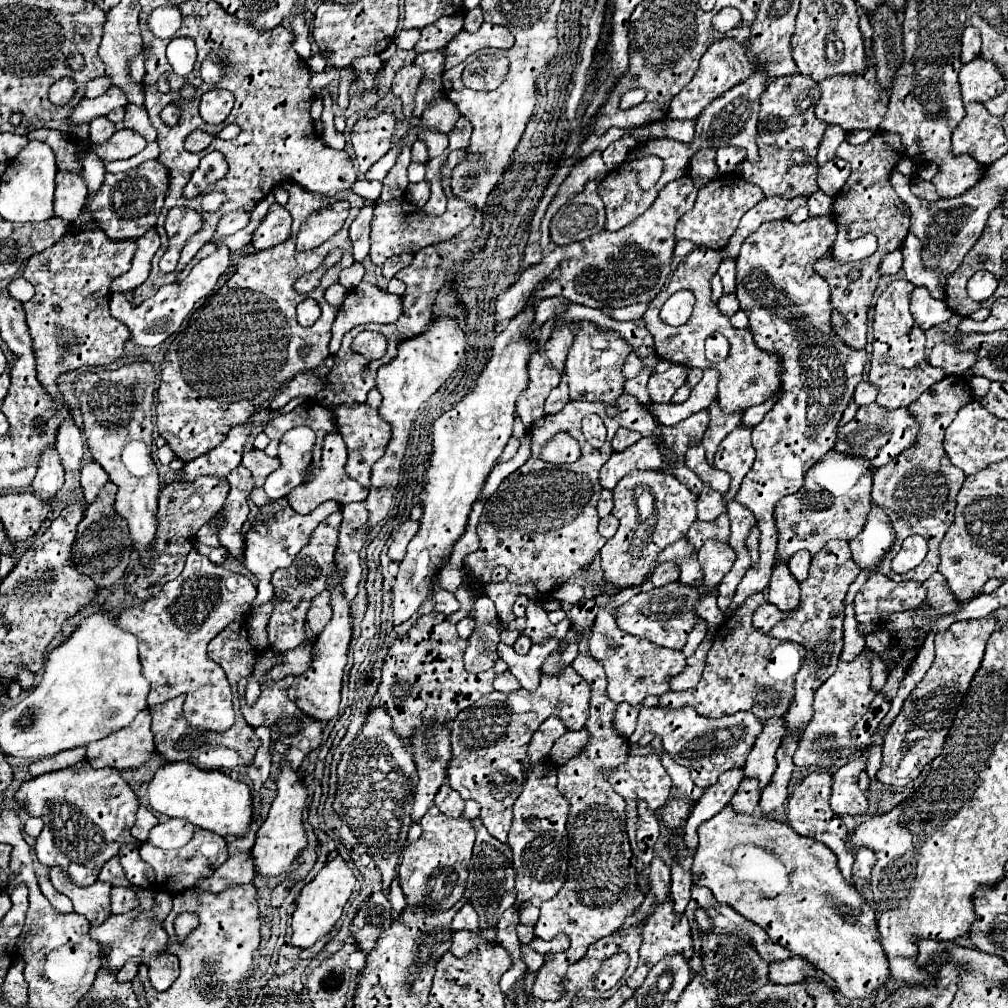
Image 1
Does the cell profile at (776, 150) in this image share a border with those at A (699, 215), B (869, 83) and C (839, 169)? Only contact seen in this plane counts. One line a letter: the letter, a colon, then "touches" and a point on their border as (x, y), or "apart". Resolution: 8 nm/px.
A: touches (750, 182)
B: touches (816, 105)
C: touches (816, 178)

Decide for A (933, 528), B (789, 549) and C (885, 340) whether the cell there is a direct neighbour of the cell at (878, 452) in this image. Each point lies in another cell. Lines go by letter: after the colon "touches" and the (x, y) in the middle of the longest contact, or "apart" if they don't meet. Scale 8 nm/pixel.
A: touches (910, 445)
B: touches (856, 456)
C: touches (887, 408)

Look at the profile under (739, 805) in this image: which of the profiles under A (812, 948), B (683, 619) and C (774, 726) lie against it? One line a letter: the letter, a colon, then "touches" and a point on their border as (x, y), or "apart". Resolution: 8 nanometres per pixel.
A: touches (741, 812)
B: apart
C: touches (757, 779)

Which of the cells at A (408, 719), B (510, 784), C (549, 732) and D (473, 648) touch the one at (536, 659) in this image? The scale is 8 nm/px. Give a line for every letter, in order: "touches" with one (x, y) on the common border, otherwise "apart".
A: touches (505, 663)
B: touches (535, 688)
C: apart
D: touches (497, 651)

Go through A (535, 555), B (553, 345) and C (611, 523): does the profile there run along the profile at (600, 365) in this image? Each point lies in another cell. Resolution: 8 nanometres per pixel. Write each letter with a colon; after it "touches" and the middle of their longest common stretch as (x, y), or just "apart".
A: touches (589, 401)
B: touches (568, 348)
C: apart

